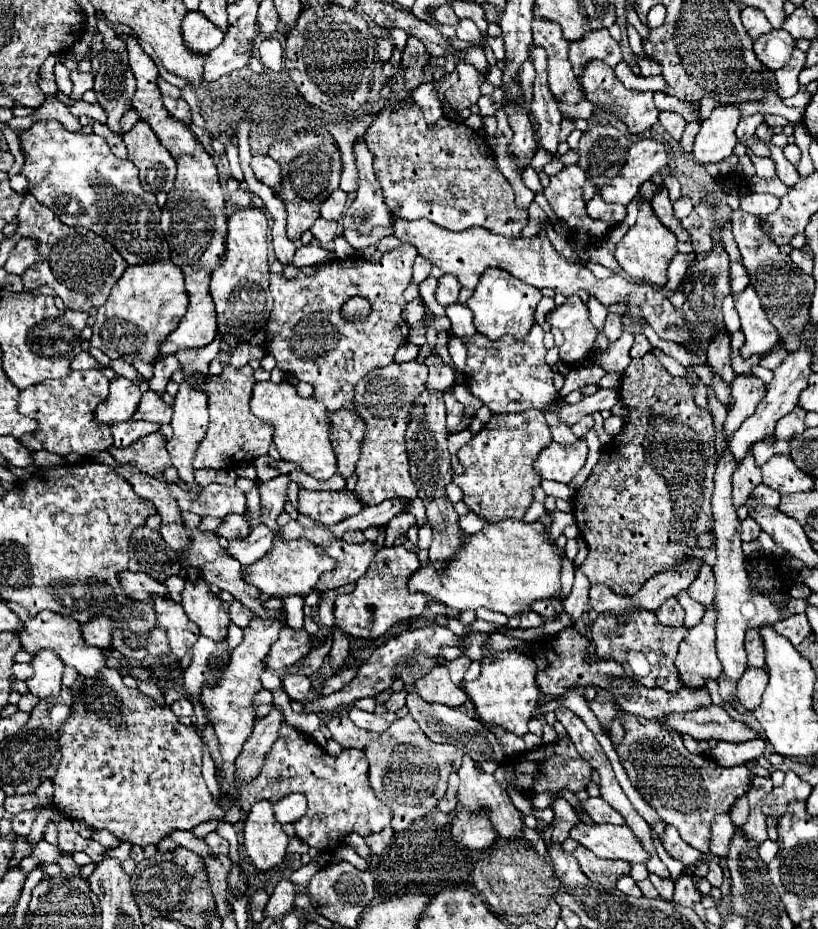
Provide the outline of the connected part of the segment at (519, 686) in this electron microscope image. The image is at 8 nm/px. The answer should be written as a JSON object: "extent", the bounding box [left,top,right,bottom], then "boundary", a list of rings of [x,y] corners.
{"extent":[465,651,539,737],"boundary":[[[501,651],[495,657],[485,659],[481,663],[481,675],[475,681],[465,683],[465,691],[475,705],[477,719],[485,725],[503,727],[505,731],[511,731],[517,737],[527,735],[529,733],[527,723],[533,717],[533,711],[539,701],[535,671],[537,671],[535,661],[515,651]]]}

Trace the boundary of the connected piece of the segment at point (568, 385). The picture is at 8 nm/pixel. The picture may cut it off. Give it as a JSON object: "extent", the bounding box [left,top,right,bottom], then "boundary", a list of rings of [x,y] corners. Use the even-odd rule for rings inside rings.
{"extent":[559,365,605,397],"boundary":[[[593,365],[593,367],[575,367],[575,369],[569,371],[569,375],[565,379],[565,385],[561,387],[559,395],[567,397],[575,389],[583,389],[589,383],[599,383],[599,379],[603,375],[605,375],[605,371],[599,365]]]}

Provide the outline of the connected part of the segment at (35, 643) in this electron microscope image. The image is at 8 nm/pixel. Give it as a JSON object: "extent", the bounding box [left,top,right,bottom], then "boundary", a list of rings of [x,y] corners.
{"extent":[7,603,107,679],"boundary":[[[7,603],[25,623],[25,631],[19,633],[23,649],[29,653],[39,653],[39,649],[53,649],[65,665],[71,665],[79,671],[79,675],[83,677],[91,677],[91,679],[99,679],[101,669],[107,665],[107,655],[103,653],[103,649],[99,647],[91,647],[87,643],[83,643],[83,633],[81,633],[81,623],[71,619],[71,617],[61,617],[53,611],[41,611],[35,617],[25,617],[25,609],[19,607],[17,603]]]}

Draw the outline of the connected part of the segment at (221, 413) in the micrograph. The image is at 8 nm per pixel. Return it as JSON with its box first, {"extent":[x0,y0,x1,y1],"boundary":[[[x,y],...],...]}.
{"extent":[195,365,271,469],"boundary":[[[245,365],[243,369],[225,367],[221,375],[209,377],[207,381],[207,401],[209,401],[209,427],[199,451],[195,451],[195,469],[235,469],[243,461],[253,461],[267,453],[271,443],[271,427],[267,421],[251,415],[249,399],[255,379],[253,369]]]}

